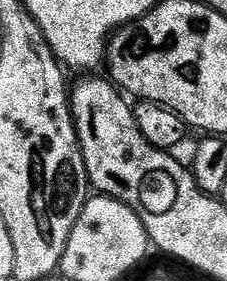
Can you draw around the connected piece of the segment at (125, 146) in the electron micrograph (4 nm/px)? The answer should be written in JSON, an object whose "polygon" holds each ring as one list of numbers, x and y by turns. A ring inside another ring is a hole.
{"polygon":[[97,76,86,77,89,79,81,81,70,91,73,122,90,187,100,195,116,198,130,208,137,206,137,198,161,198,161,170,169,170,169,166,165,166,165,158,169,152,154,148,146,140,134,118,132,105,127,104,128,99,108,79,99,80,93,77]]}

